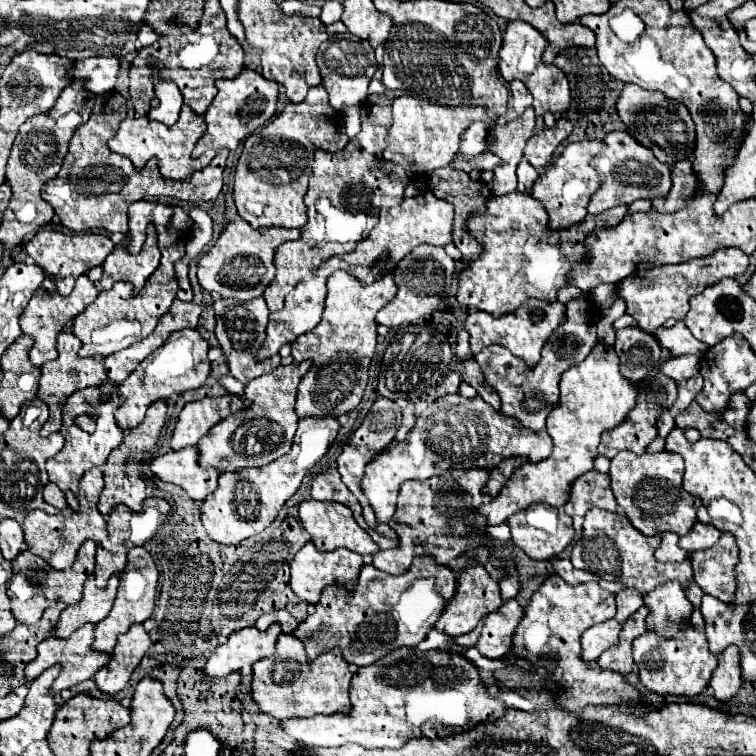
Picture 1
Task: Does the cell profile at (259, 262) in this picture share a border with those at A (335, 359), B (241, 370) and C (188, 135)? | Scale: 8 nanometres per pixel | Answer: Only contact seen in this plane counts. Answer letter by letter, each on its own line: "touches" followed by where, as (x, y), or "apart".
A: apart
B: touches (235, 298)
C: apart

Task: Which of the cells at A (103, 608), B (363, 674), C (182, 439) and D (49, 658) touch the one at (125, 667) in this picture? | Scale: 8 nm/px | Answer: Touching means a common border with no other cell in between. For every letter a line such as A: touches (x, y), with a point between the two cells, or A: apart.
A: apart
B: apart
C: apart
D: touches (102, 667)

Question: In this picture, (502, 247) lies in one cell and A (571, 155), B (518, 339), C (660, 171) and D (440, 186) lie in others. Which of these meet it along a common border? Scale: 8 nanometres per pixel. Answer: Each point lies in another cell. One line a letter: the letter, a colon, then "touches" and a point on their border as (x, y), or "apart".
A: touches (546, 216)
B: touches (513, 310)
C: touches (606, 210)
D: touches (469, 232)

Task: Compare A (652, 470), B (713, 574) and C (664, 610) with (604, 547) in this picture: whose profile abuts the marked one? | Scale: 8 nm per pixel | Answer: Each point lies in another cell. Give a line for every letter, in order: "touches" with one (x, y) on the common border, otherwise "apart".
A: touches (637, 528)
B: touches (691, 567)
C: touches (663, 583)

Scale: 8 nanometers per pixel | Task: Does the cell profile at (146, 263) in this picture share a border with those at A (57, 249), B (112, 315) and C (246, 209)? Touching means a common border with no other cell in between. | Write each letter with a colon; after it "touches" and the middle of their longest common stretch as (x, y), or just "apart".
A: touches (109, 254)
B: touches (138, 253)
C: apart

